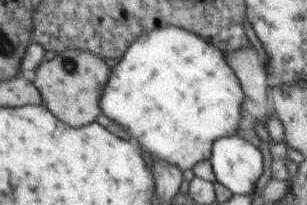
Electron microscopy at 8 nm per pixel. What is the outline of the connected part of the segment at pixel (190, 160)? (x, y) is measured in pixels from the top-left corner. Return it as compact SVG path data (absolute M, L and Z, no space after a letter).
M165 26L141 34L141 38L129 46L124 58L115 64L100 97L100 110L101 114L127 128L131 136L141 142L145 152L161 158L159 162L184 172L197 162L211 157L211 149L217 138L232 136L237 130L241 100L243 91L239 80L219 47L205 42L192 31L179 26Z

